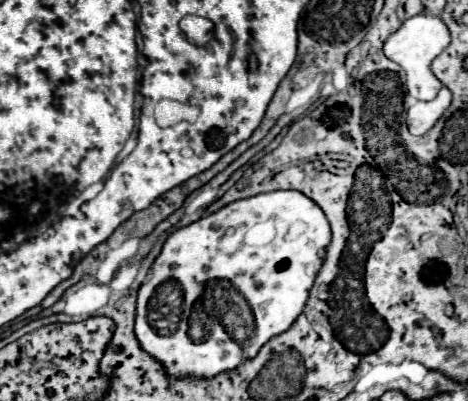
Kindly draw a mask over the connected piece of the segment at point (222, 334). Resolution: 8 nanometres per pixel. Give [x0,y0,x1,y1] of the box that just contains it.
[135,191,331,377]

